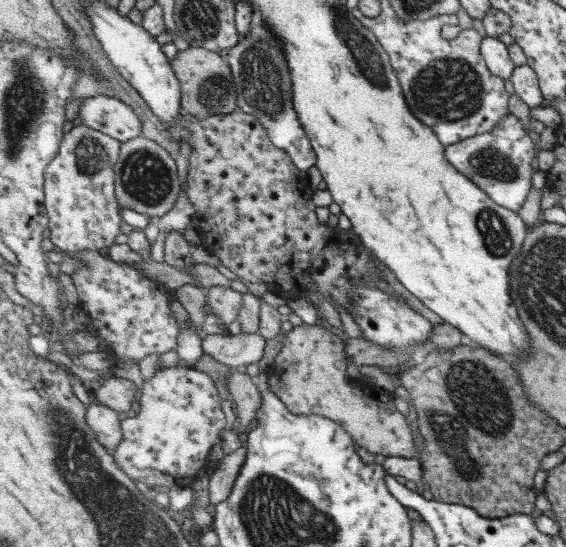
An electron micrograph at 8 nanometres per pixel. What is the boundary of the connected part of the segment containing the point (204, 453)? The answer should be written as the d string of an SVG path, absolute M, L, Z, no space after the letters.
M176 366L157 371L143 383L136 410L121 422L121 426L124 438L119 448L111 453L132 479L148 487L188 488L198 470L208 462L210 450L226 426L226 416L214 380L194 367Z

